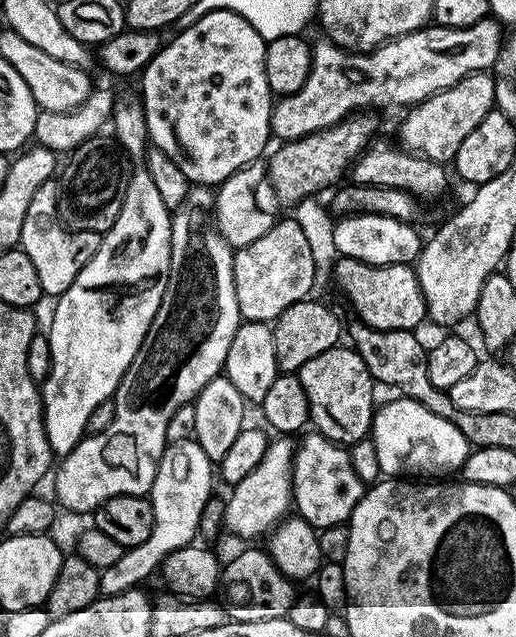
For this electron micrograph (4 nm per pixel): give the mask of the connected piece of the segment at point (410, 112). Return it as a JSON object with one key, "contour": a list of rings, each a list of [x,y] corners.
{"contour":[[[490,71],[471,72],[461,82],[443,92],[433,94],[428,100],[406,109],[407,117],[399,128],[398,143],[406,151],[417,152],[430,160],[454,161],[461,142],[495,108],[495,77]]]}

